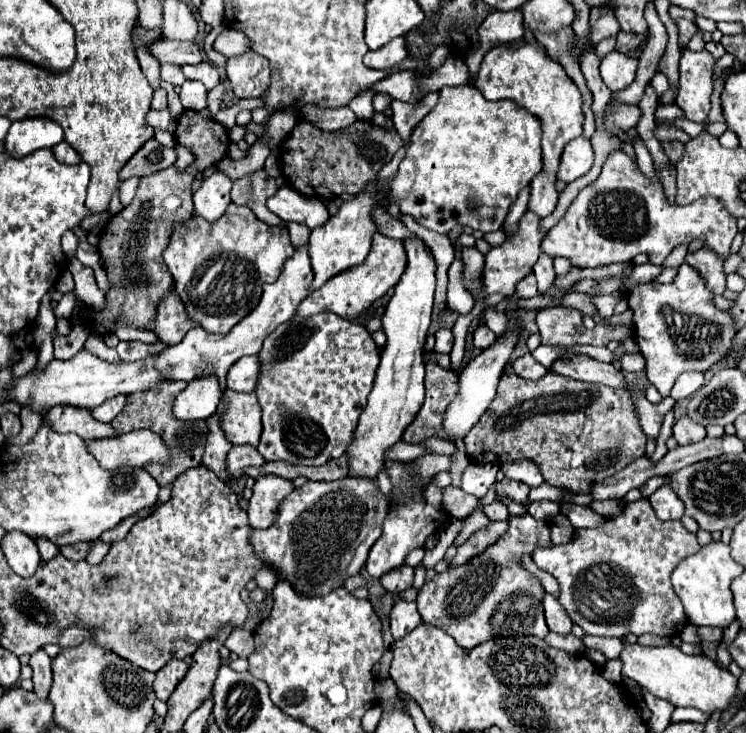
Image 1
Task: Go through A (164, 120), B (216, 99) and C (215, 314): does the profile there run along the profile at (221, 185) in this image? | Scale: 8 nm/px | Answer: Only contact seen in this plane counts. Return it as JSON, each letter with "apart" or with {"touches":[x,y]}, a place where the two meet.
{"A":"apart","B":"apart","C":{"touches":[214,220]}}

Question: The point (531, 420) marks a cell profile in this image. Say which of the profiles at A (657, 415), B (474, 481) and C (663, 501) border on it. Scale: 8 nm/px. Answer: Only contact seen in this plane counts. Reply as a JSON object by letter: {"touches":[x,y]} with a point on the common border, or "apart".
{"A":{"touches":[636,413]},"B":{"touches":[485,462]},"C":"apart"}

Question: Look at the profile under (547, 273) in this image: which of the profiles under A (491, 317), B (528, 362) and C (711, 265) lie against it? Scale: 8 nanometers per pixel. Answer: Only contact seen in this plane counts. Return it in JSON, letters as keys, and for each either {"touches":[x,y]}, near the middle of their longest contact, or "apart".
{"A":"apart","B":"apart","C":"apart"}

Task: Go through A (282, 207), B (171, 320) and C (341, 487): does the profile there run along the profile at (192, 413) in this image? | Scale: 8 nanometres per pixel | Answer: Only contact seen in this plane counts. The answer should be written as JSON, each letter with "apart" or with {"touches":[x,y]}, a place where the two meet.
{"A":"apart","B":"apart","C":"apart"}

